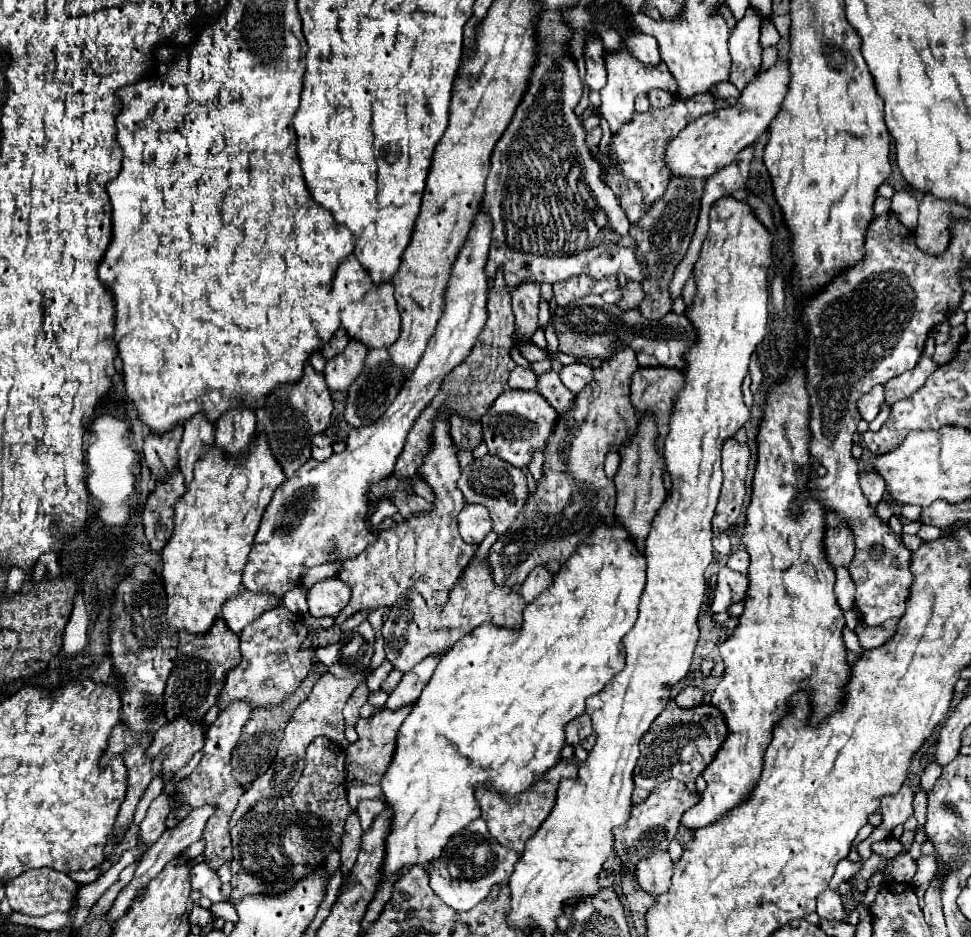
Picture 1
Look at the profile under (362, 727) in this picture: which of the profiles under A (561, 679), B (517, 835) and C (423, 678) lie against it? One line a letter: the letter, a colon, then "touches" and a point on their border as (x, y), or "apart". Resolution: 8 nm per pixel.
A: touches (396, 743)
B: apart
C: touches (400, 707)

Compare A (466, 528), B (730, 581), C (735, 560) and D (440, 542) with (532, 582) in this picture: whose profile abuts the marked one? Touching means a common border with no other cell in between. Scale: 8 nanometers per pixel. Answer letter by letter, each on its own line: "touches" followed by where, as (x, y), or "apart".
A: apart
B: apart
C: apart
D: apart

